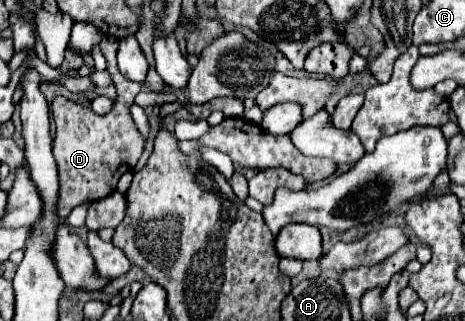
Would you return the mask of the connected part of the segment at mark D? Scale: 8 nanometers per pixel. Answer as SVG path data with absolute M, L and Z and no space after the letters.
M104 37L100 41L100 49L108 61L108 71L118 89L118 101L114 103L112 111L106 115L96 115L92 109L84 109L84 105L78 105L64 97L56 97L50 103L56 121L54 159L58 165L58 179L60 179L58 213L62 217L68 217L68 213L80 203L98 201L108 193L112 193L116 189L116 181L120 179L120 167L122 173L132 169L138 163L144 149L144 141L130 115L130 105L134 103L134 97L142 91L142 85L118 73L118 65L116 65L118 39Z

